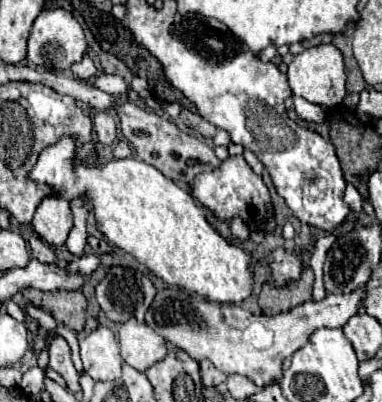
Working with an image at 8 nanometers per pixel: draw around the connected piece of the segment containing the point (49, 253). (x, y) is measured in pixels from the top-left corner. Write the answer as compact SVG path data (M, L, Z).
M31 234L31 238L29 238L29 244L31 244L31 250L33 250L33 256L35 258L39 258L41 262L45 262L45 264L49 264L49 262L53 262L55 260L55 254L53 254L53 250L37 236L37 234Z

